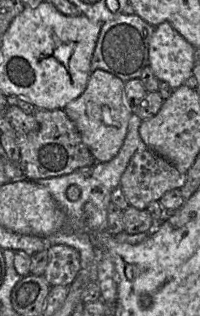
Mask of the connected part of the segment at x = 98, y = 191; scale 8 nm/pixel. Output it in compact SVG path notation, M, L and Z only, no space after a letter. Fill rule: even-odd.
M132 113L126 137L118 154L108 162L96 162L90 177L84 177L77 169L67 175L33 180L50 192L57 205L65 214L65 223L62 229L44 237L47 246L64 244L73 247L80 254L80 266L82 269L87 268L96 259L96 254L98 254L91 243L89 233L108 230L107 215L108 205L111 202L111 193L116 187L120 186L122 174L134 153L147 148L139 133L141 122L141 118L137 114ZM71 185L77 185L80 188L80 196L74 201L67 198L67 189Z

